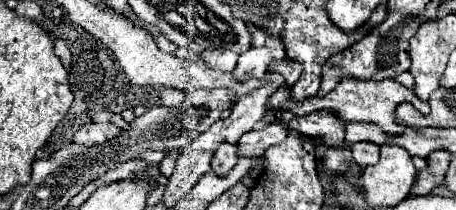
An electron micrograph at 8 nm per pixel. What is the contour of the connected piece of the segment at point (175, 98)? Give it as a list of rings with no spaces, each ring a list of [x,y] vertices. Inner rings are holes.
[[[159,89],[159,101],[165,107],[179,107],[183,103],[183,91],[179,89]]]

